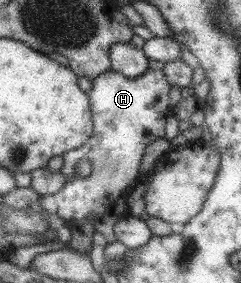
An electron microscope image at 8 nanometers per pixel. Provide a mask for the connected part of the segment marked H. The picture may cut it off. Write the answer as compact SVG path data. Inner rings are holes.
M149 67L135 79L127 79L109 70L91 78L90 82L91 136L82 146L62 155L60 172L67 177L65 183L54 195L39 196L37 205L40 210L55 213L70 225L93 217L91 225L95 233L101 233L106 243L111 243L116 240L113 225L130 216L126 199L142 179L139 177L139 163L143 151L152 141L164 137L165 119L171 110L168 102L171 86L162 70ZM81 159L87 159L91 164L91 172L86 177L75 174L75 163Z

